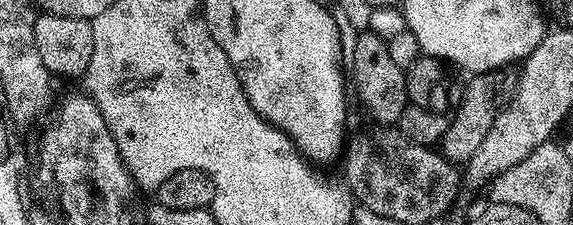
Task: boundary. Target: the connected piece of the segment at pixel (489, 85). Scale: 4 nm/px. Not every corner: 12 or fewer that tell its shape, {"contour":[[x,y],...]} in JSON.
{"contour":[[513,67],[468,78],[439,142],[468,163],[516,91]]}

